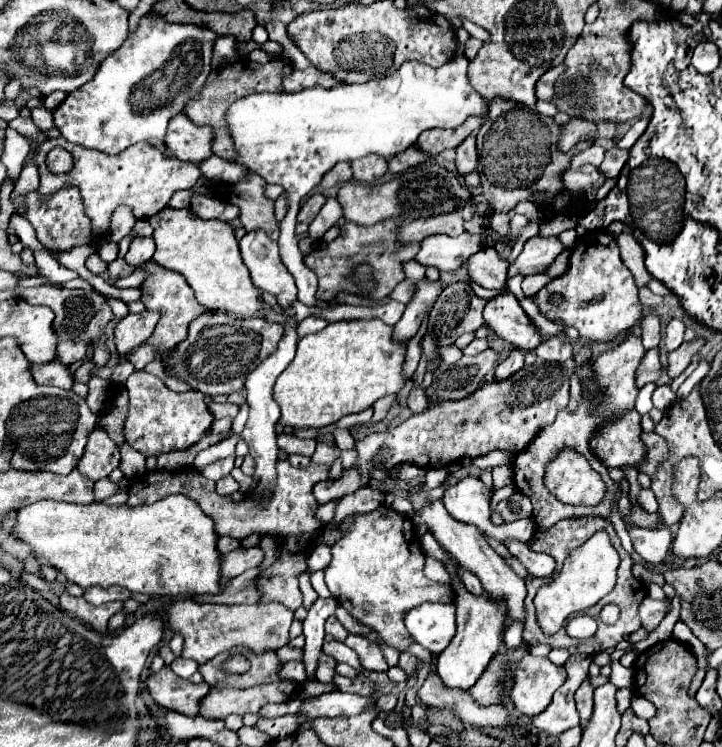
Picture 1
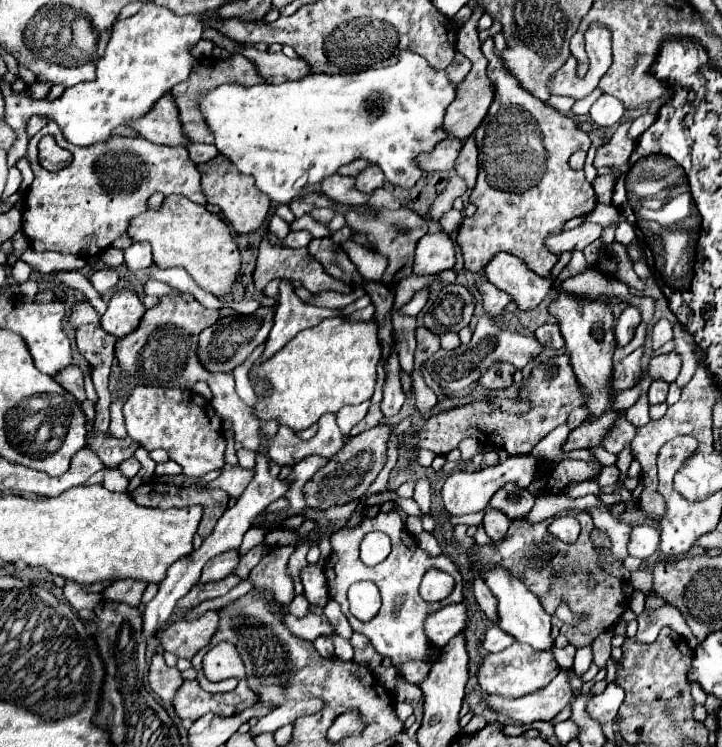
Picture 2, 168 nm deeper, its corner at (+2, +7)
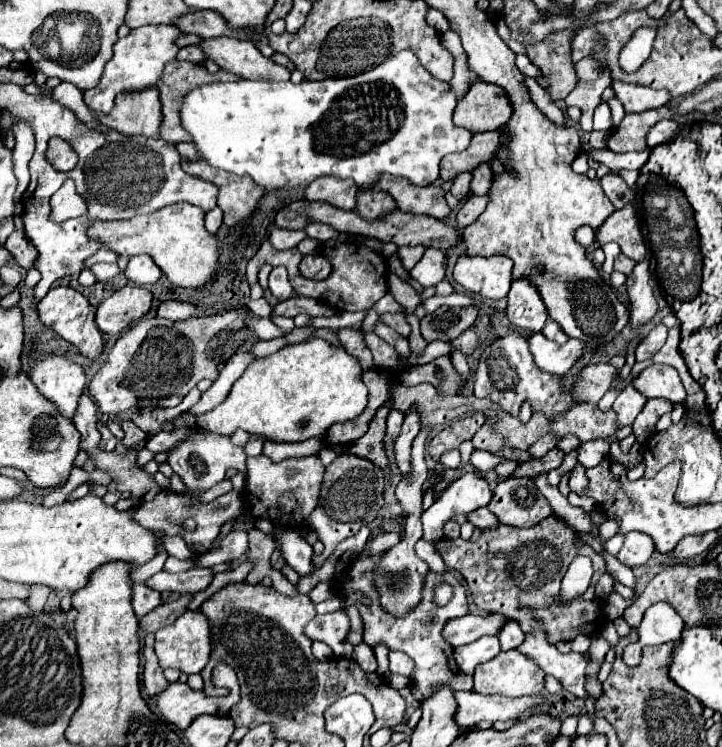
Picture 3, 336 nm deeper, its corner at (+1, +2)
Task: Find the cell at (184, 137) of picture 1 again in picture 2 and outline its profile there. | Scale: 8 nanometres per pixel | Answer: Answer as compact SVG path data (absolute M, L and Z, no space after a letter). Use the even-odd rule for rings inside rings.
M170 93L162 95L146 115L128 123L128 127L152 143L188 145L188 139L180 133L180 119L176 117L176 105Z

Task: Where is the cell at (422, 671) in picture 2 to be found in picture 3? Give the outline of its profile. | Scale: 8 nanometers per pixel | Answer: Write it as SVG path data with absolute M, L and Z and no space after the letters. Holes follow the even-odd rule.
M389 652L389 668L393 674L401 674L405 678L411 678L413 660L405 652Z

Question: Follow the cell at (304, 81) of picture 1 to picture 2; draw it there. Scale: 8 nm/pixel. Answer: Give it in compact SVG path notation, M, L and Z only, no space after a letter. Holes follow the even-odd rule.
M240 45L240 53L256 67L268 83L284 83L288 79L302 79L310 73L304 59L290 59L284 53L258 51L254 45Z

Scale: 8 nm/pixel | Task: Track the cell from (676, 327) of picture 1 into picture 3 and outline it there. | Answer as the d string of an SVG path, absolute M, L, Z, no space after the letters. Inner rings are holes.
M657 324L657 326L647 334L647 338L643 338L641 344L637 346L637 350L635 350L637 360L647 360L647 358L651 358L655 352L661 350L661 346L665 344L665 340L667 340L667 326L665 326L665 324Z

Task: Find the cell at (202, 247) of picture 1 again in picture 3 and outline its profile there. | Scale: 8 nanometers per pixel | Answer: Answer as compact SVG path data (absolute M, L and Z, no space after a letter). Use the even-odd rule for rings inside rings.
M171 204L149 216L135 216L129 220L93 222L87 234L101 240L117 254L135 256L149 254L171 284L183 288L197 288L215 278L219 268L217 236L205 230L205 212L193 204Z

